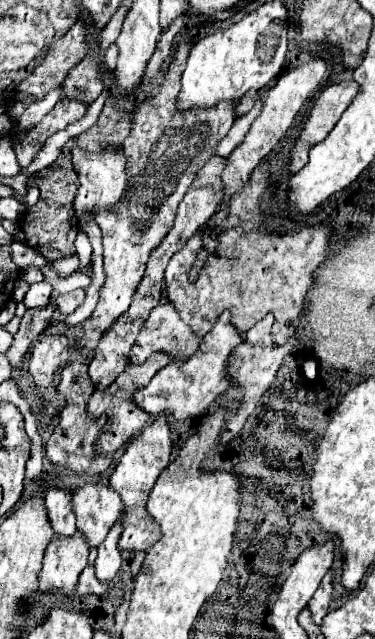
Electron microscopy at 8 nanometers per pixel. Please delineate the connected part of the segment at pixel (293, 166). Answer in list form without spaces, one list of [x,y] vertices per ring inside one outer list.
[[[340,82],[340,84],[328,86],[318,96],[300,136],[296,138],[296,144],[290,156],[288,174],[298,172],[306,164],[308,150],[328,136],[328,132],[340,120],[342,112],[348,108],[354,96],[356,96],[356,82]]]

